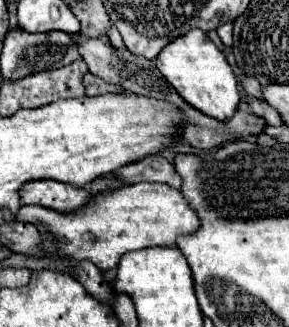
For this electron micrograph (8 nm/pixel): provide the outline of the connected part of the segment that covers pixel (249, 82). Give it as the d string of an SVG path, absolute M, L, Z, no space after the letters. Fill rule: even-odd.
M242 75L240 77L240 85L244 87L244 91L250 95L250 97L256 97L256 99L262 99L260 95L260 83L254 79L254 77L248 77L248 75Z

